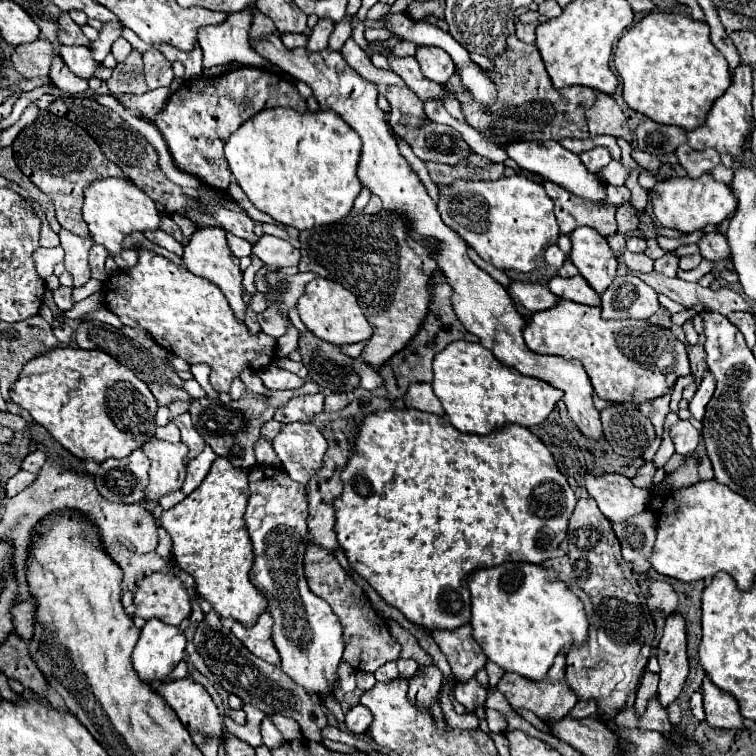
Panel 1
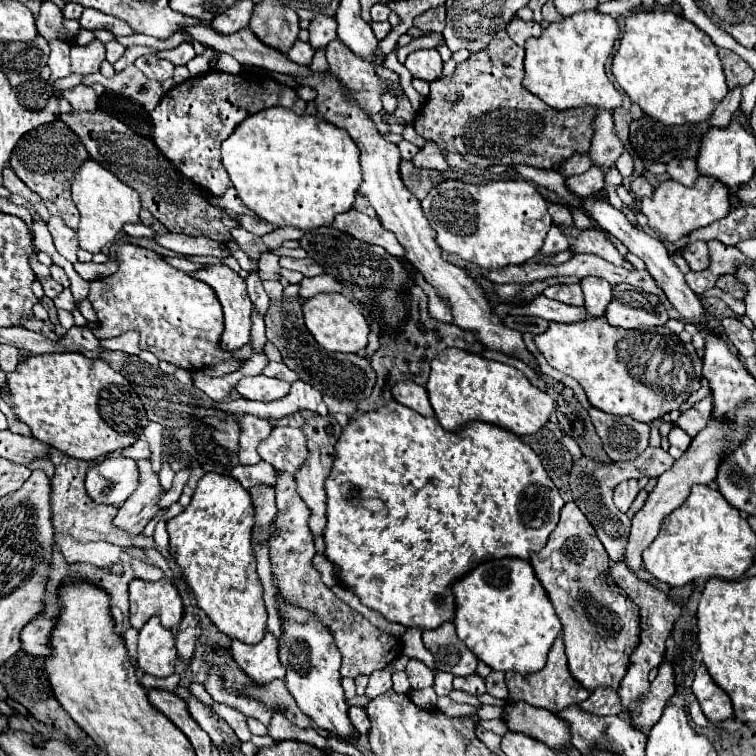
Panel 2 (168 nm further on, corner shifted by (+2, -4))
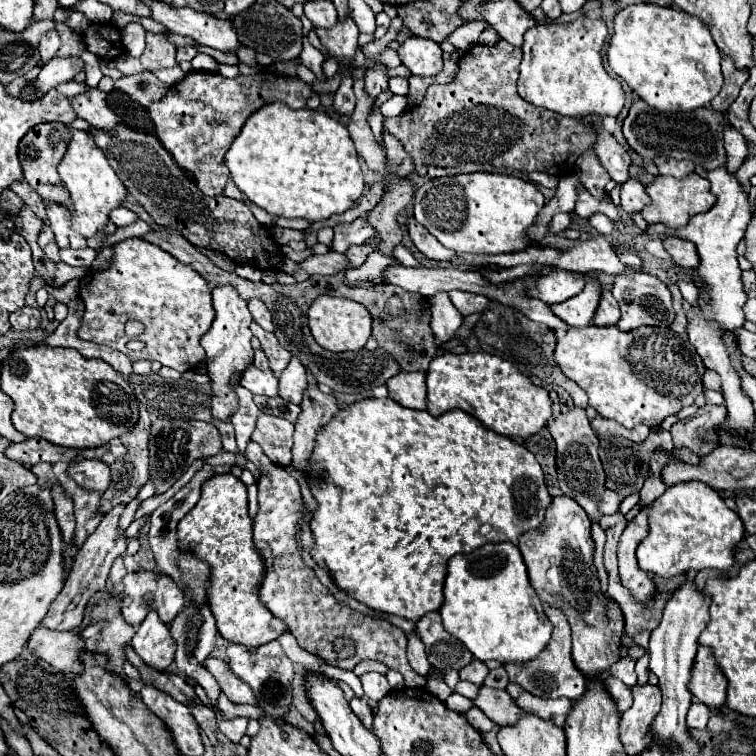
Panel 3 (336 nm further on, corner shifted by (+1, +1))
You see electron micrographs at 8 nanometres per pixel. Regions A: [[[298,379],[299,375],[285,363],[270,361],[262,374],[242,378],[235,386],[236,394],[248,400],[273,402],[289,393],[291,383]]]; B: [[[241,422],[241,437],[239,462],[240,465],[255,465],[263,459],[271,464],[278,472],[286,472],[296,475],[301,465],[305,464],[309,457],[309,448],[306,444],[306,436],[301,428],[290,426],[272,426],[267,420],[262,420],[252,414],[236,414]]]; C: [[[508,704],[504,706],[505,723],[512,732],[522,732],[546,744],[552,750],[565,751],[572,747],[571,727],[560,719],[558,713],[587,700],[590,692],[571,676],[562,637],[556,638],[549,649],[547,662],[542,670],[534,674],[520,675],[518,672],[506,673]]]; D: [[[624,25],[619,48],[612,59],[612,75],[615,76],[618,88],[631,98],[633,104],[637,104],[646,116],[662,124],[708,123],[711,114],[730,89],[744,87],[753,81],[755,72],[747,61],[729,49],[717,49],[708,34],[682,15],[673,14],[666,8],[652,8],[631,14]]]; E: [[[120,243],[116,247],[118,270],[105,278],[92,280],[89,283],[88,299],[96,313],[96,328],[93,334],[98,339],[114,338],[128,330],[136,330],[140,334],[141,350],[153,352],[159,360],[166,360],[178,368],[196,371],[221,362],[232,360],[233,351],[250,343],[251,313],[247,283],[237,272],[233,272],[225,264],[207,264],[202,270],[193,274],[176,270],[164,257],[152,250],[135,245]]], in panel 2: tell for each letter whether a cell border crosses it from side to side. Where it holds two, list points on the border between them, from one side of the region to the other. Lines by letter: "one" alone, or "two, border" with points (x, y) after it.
A: two, border (262, 373), (285, 379), (290, 383)
B: two, border (274, 427), (256, 447), (256, 451), (261, 459)
C: two, border (508, 703), (524, 701), (557, 713)
D: two, border (718, 49), (718, 57), (725, 74), (725, 81), (730, 88)
E: two, border (192, 274), (209, 286), (220, 303), (224, 327), (219, 341), (222, 347), (232, 351)

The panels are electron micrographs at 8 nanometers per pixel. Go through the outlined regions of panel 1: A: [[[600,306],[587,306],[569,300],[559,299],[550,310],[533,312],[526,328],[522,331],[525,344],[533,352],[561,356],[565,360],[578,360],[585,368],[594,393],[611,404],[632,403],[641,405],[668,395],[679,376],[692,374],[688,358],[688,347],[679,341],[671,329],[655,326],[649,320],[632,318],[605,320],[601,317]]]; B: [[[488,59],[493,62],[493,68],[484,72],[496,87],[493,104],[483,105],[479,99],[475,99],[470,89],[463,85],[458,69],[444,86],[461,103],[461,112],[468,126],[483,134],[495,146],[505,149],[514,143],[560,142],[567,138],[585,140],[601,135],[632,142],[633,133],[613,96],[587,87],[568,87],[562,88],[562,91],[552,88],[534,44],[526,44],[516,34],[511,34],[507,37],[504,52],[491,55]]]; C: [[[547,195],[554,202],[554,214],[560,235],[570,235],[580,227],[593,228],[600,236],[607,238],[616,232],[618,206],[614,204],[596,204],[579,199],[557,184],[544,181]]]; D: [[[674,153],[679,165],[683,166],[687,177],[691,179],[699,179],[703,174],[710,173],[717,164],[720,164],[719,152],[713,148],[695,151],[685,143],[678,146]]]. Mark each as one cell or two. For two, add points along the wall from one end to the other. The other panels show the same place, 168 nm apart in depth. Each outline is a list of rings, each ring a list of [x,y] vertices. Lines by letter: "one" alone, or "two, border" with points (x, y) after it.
A: one
B: two, border (596, 91), (594, 102), (584, 112), (589, 136)
C: one
D: one

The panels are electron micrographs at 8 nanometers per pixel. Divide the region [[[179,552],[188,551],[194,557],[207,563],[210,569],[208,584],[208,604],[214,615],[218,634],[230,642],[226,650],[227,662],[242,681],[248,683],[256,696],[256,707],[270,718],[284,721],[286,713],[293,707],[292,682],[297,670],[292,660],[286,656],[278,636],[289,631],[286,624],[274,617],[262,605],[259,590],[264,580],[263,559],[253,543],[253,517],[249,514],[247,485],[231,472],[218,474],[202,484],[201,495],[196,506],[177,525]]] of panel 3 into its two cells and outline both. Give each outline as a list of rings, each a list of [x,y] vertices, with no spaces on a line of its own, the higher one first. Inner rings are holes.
[[[231,472],[208,479],[202,484],[196,506],[179,521],[177,538],[179,552],[188,551],[209,566],[207,605],[216,619],[218,634],[226,641],[255,648],[278,640],[278,636],[289,631],[259,599],[265,567],[253,543],[253,517],[249,514],[245,482]]]
[[[274,640],[255,648],[230,643],[226,655],[226,661],[234,675],[252,688],[256,696],[256,707],[264,711],[266,716],[284,721],[286,713],[293,707],[292,682],[297,668],[292,660],[286,656],[280,642]]]

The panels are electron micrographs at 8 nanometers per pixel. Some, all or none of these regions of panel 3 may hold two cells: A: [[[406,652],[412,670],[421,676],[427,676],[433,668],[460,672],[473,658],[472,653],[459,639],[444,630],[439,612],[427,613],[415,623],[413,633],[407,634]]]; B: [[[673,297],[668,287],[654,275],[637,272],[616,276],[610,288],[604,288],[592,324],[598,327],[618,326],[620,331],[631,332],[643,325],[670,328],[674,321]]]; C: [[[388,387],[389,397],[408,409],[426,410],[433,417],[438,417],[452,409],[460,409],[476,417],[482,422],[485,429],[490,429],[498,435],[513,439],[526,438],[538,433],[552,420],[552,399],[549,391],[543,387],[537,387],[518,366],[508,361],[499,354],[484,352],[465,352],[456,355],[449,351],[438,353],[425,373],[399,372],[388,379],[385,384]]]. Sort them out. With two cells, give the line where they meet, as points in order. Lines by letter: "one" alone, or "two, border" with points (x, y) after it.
A: two, border (415, 629), (421, 638), (426, 658), (432, 668)
B: two, border (610, 288), (620, 311), (617, 325)
C: two, border (425, 373), (426, 391), (425, 409)

